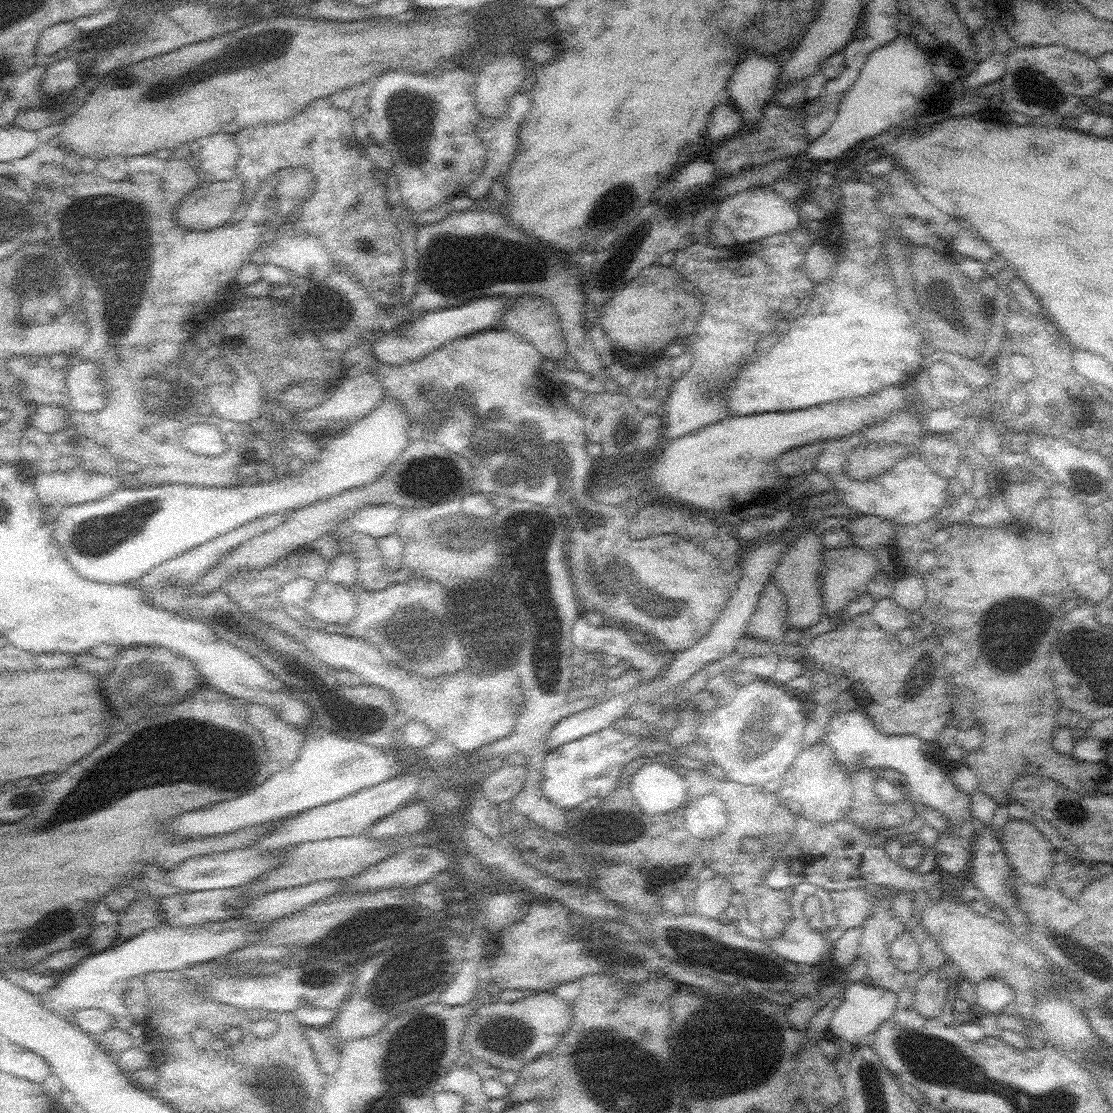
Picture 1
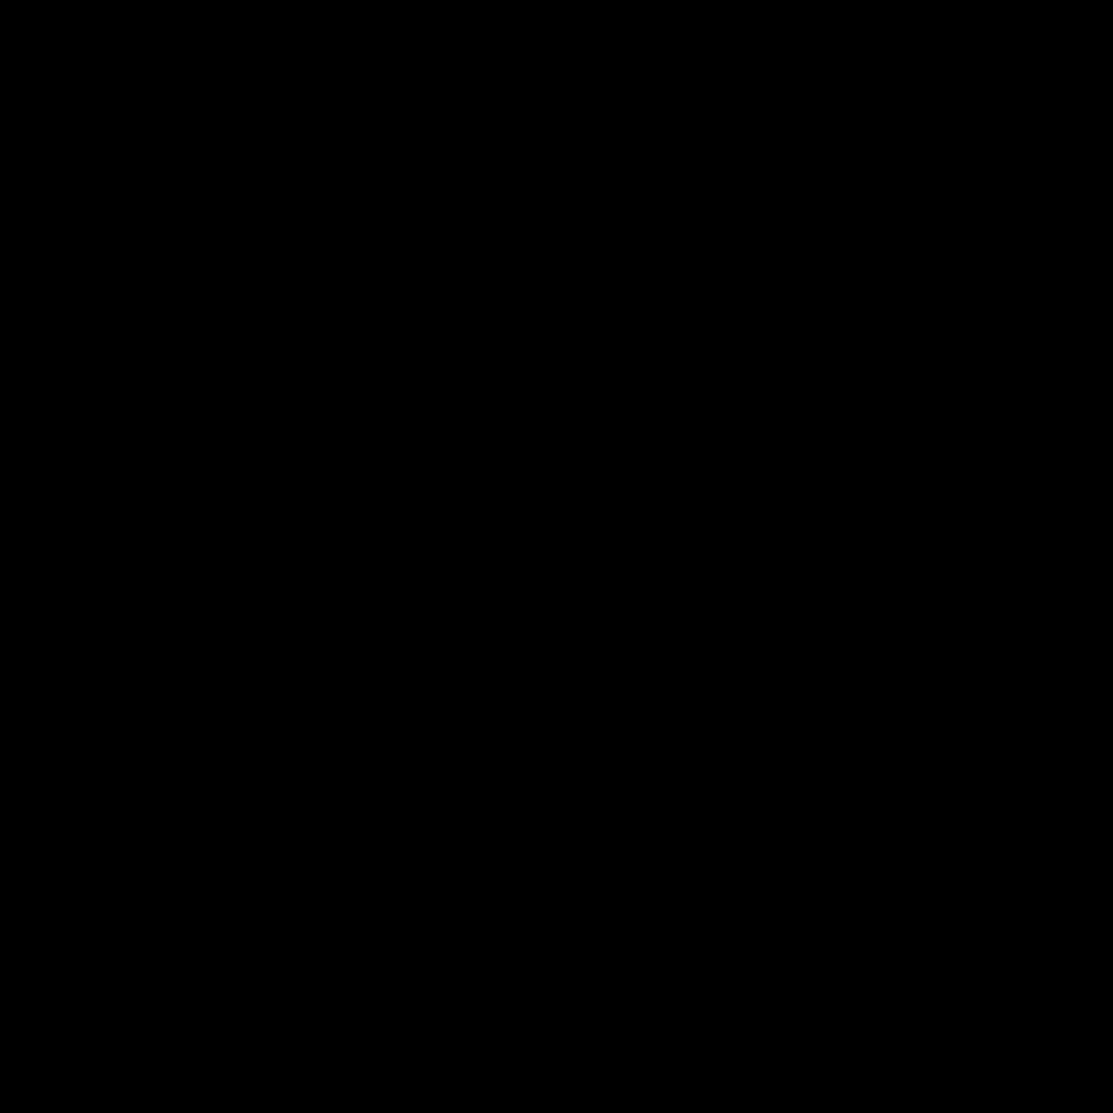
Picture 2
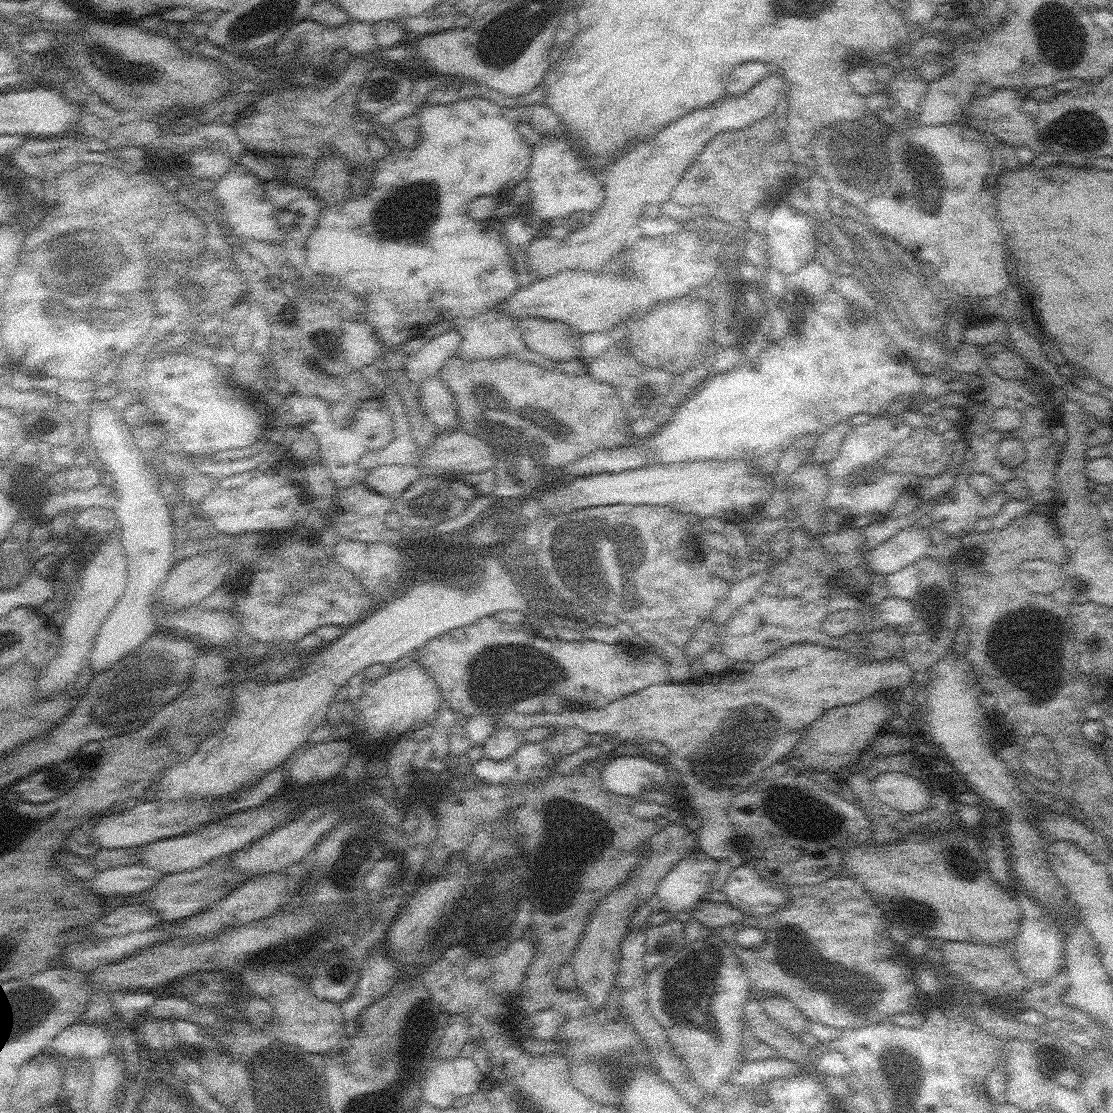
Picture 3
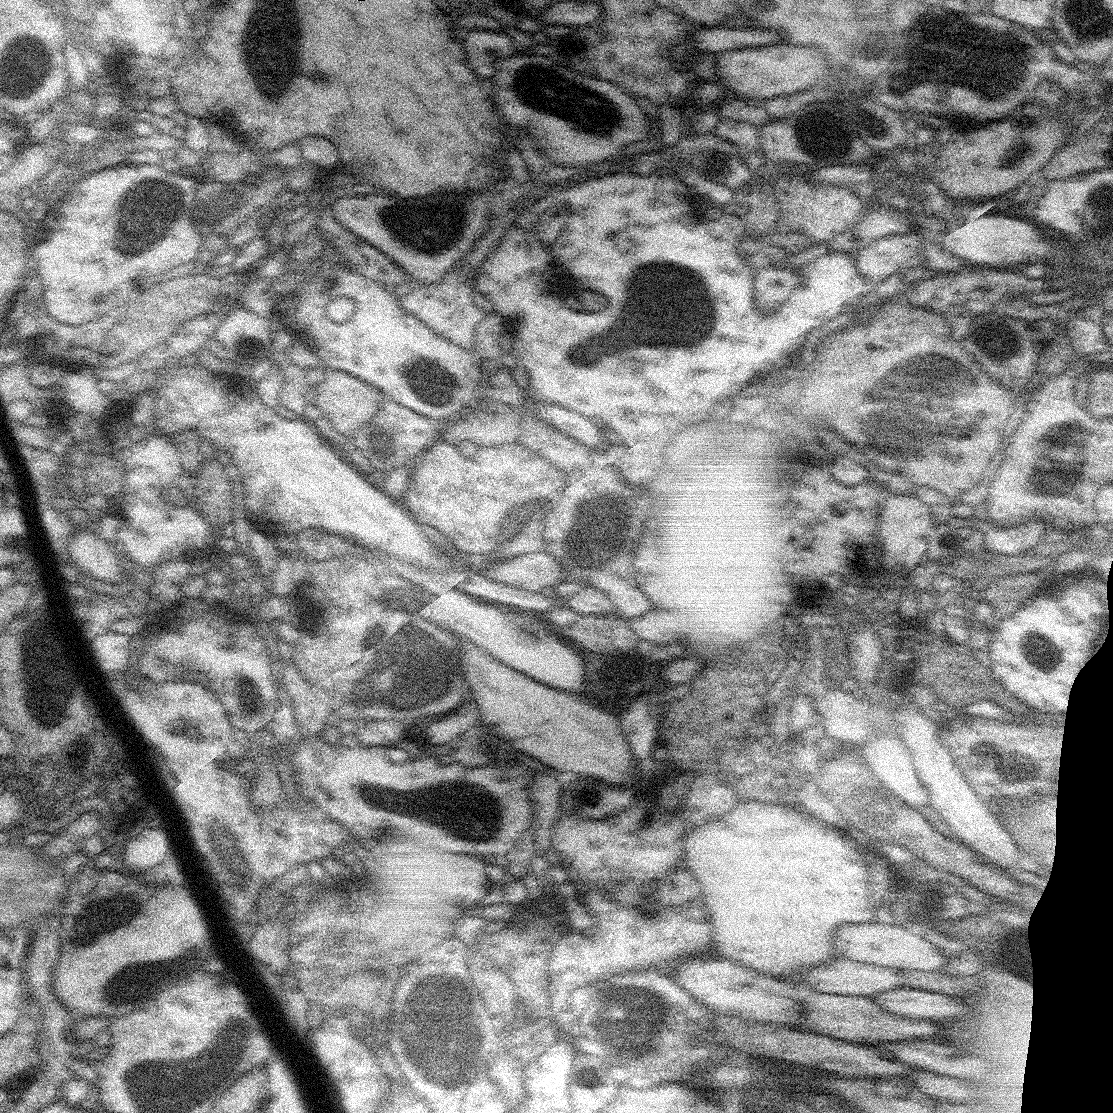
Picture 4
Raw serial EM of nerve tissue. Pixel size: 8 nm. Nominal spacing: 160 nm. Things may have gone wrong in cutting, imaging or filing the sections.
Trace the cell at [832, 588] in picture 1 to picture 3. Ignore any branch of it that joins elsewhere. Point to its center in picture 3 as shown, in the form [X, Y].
[909, 547]

